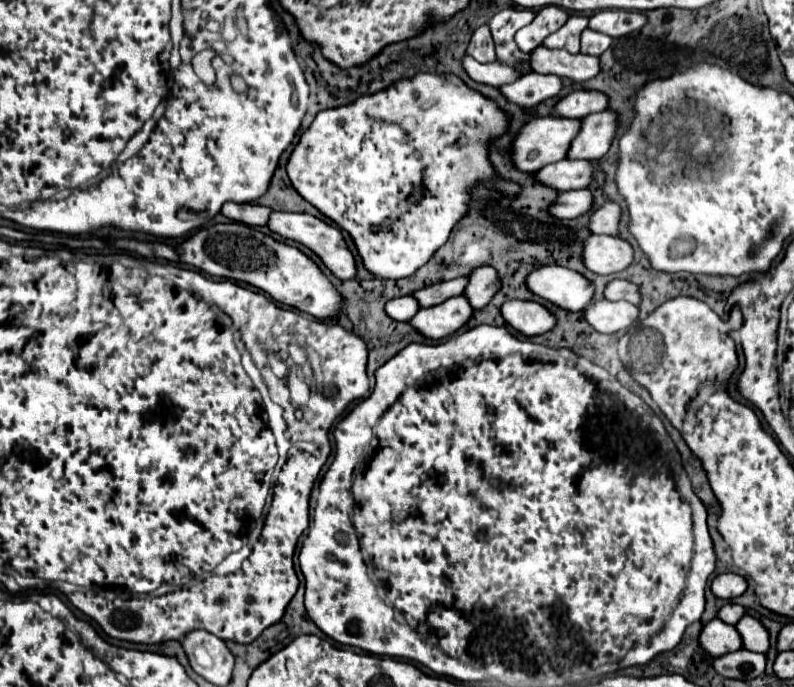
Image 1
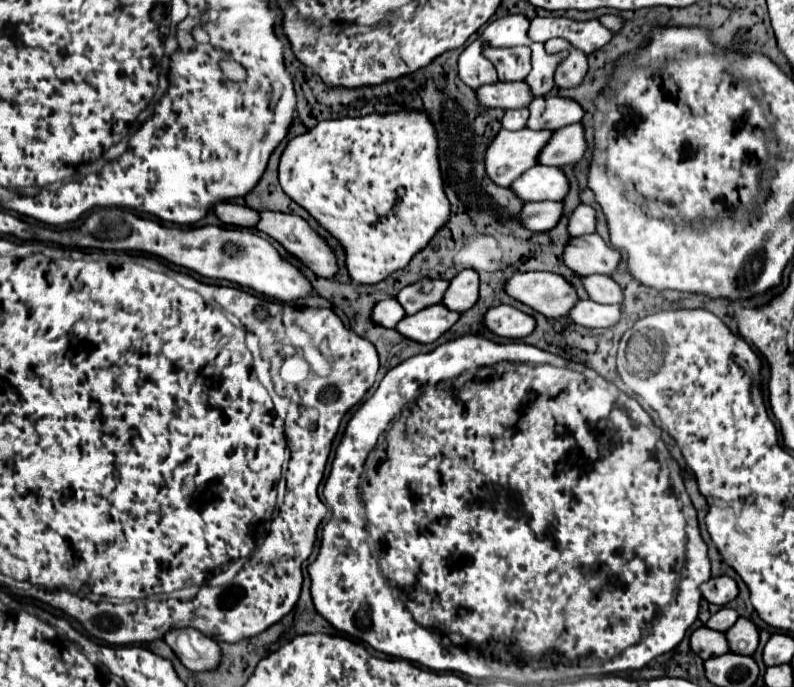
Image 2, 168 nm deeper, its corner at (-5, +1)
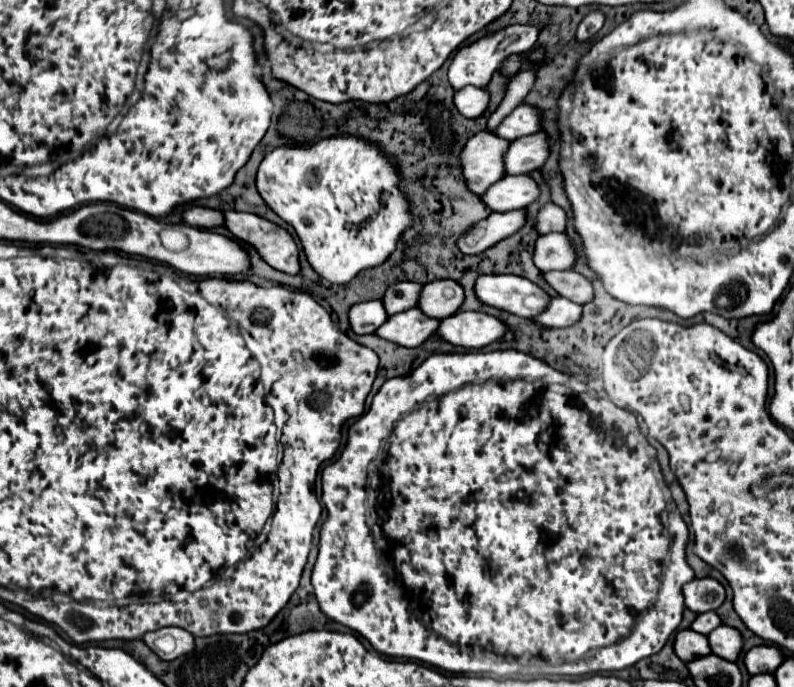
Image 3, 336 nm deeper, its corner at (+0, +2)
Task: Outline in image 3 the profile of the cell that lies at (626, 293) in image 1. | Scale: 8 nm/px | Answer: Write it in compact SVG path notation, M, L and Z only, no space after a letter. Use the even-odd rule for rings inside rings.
M573 270L545 272L543 278L559 296L573 300L575 304L587 304L587 300L591 300L591 296L593 296L591 282Z

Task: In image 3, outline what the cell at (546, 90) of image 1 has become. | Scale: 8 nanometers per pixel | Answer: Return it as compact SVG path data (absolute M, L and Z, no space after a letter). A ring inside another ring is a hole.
M467 86L453 94L453 104L465 118L479 118L487 108L487 90Z

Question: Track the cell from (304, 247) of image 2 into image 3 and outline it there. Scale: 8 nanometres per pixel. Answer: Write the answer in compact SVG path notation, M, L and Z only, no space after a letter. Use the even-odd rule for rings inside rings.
M223 212L225 228L241 242L253 246L275 270L299 274L299 252L287 230L249 212Z

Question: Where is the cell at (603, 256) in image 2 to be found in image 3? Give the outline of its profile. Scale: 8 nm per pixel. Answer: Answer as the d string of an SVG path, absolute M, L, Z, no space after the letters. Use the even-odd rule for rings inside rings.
M553 232L537 238L533 262L541 272L569 270L573 266L573 260L575 260L573 244L565 234Z

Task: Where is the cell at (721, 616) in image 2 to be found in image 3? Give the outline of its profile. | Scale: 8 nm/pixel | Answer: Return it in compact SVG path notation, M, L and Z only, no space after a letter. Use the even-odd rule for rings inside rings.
M705 612L705 614L699 614L699 616L693 620L691 630L707 636L707 634L709 634L711 630L715 630L719 624L721 624L721 620L719 620L719 616L717 616L715 612Z

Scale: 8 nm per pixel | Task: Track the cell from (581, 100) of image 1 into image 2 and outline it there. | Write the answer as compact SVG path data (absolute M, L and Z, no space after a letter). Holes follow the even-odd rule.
M536 97L532 101L528 127L532 129L560 129L582 121L584 109L578 101L570 97Z

